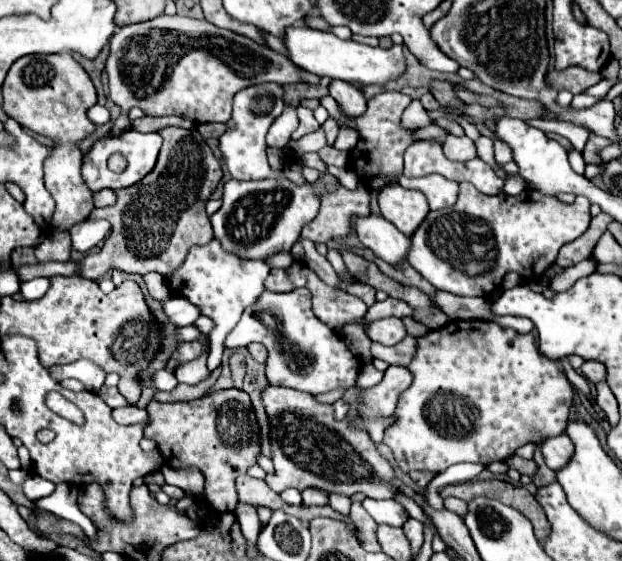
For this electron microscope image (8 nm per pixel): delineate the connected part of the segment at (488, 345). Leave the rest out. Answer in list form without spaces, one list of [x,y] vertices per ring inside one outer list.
[[[451,321],[451,323],[447,323],[447,327],[429,331],[427,335],[423,335],[419,339],[419,349],[417,349],[413,361],[409,363],[409,371],[413,373],[415,379],[413,379],[411,387],[399,395],[395,417],[393,417],[395,421],[391,423],[391,427],[387,427],[387,435],[383,439],[383,443],[393,451],[397,465],[405,473],[431,471],[437,475],[437,473],[443,473],[447,467],[457,465],[457,463],[479,463],[483,467],[489,467],[495,461],[507,461],[509,457],[513,457],[521,445],[525,445],[533,439],[543,439],[543,435],[559,435],[567,427],[569,411],[573,405],[573,385],[555,361],[539,355],[533,333],[523,335],[523,333],[517,333],[515,329],[503,329],[497,323],[489,323],[489,321]]]

